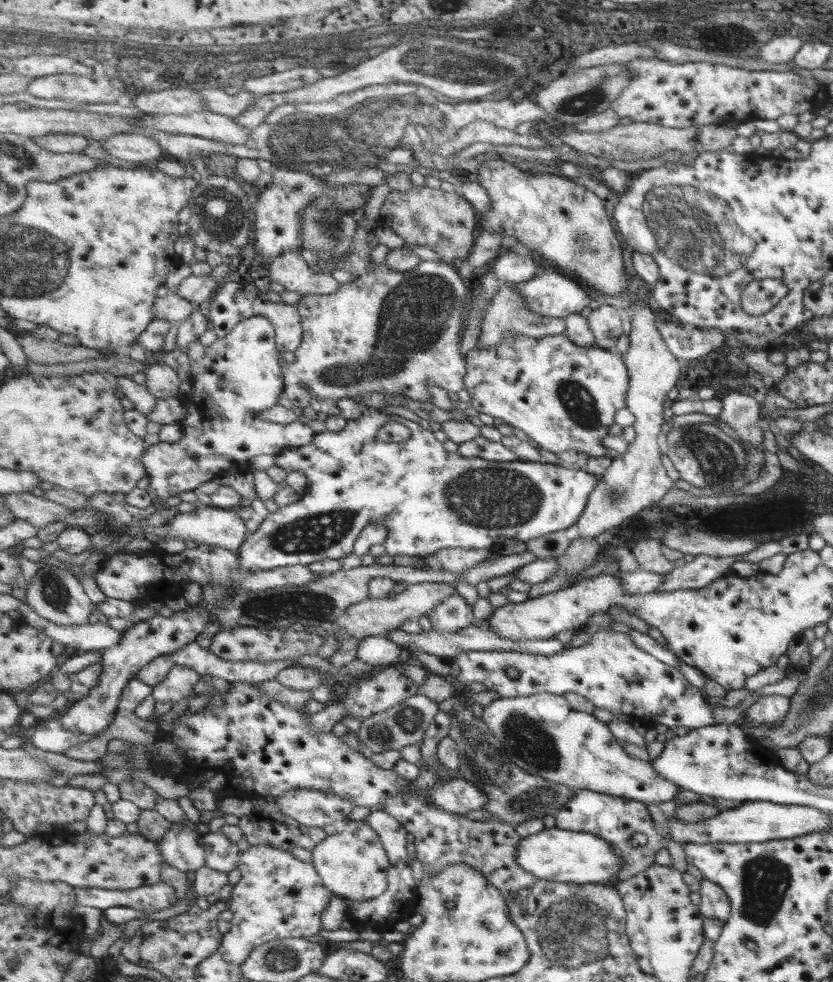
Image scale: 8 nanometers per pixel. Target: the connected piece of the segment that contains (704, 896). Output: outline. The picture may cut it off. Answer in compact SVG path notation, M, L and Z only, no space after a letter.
M703 878L700 881L699 893L701 895L700 910L704 915L726 922L726 919L731 916L731 901L723 887Z

